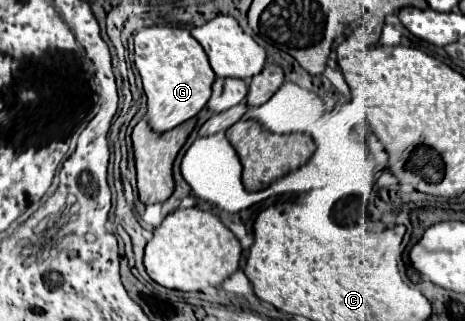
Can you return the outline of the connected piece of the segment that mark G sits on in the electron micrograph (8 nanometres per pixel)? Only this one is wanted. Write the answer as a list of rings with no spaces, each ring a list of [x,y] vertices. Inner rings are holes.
[[[150,26],[134,36],[136,68],[142,76],[148,98],[148,122],[152,130],[166,132],[174,126],[194,118],[208,102],[210,88],[216,78],[208,66],[208,56],[186,28]]]

